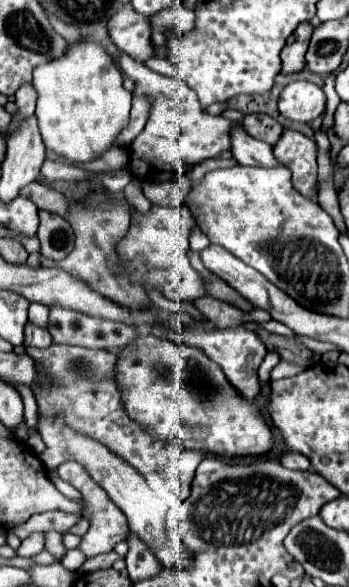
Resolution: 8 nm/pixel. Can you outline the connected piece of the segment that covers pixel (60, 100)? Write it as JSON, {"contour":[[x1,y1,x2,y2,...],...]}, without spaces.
{"contour":[[89,39,71,43,65,57,35,67,33,85,39,93,37,119,43,143,71,161,91,161,111,149,117,133,127,125,131,93,123,87,117,63,99,43]]}

